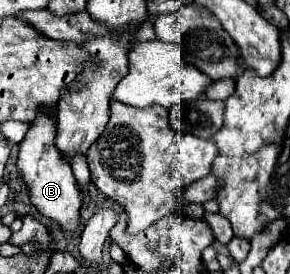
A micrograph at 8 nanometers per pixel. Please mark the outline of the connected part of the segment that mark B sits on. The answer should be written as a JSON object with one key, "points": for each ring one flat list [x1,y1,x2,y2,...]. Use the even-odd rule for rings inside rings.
{"points":[[38,117,34,125,30,125,26,139,20,143,18,169,22,173,24,185,30,195,30,203,36,207,40,215,58,223,66,237,76,237,80,233,80,209,82,195,78,183,72,175,72,169,66,161,62,161,62,153,54,145,56,137,56,121,54,117]]}

